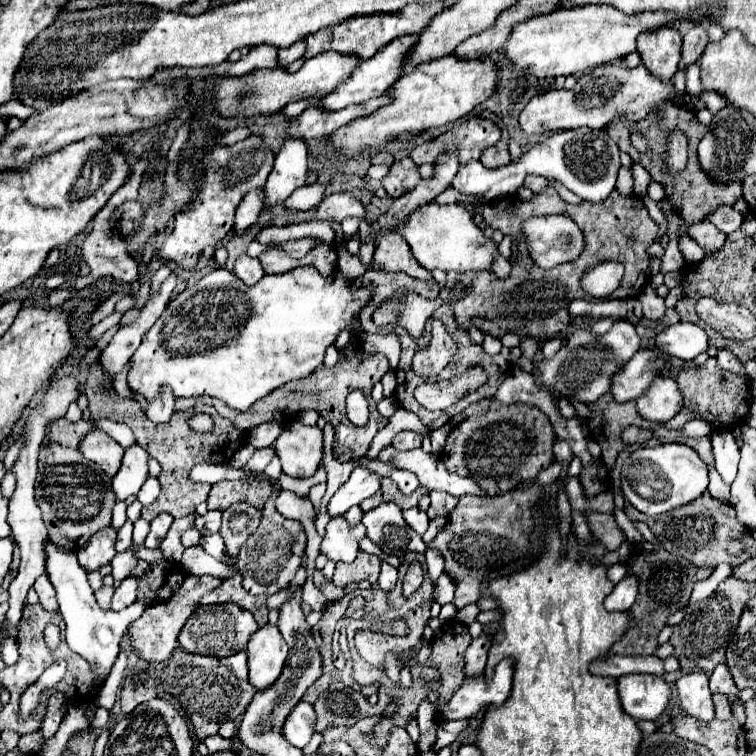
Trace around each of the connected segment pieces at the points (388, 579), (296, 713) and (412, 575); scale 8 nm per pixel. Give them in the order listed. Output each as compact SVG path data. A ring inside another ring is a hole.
M383 563L381 565L381 573L379 573L379 589L381 591L391 591L395 587L395 581L397 581L397 569L391 567L389 563Z
M301 701L291 711L289 721L283 727L283 733L285 733L285 739L291 745L303 749L311 741L311 737L315 733L315 711L313 711L313 705Z
M419 562L412 563L405 575L405 581L403 581L403 595L405 597L411 597L419 585L423 583L424 571L422 565Z

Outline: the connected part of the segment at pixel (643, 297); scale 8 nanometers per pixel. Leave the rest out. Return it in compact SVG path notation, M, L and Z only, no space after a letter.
M645 287L645 289L637 295L637 299L639 299L641 305L643 305L643 317L645 317L645 319L649 319L649 321L659 321L659 319L663 317L663 313L665 313L665 303L663 303L663 299L655 293L653 287Z

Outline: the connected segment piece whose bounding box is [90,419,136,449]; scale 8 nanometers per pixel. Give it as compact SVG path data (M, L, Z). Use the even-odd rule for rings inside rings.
M90 419L91 422L94 422L97 425L97 428L106 432L112 439L117 441L124 449L127 449L136 443L133 432L131 429L122 423L116 423L109 419L99 419L93 420Z

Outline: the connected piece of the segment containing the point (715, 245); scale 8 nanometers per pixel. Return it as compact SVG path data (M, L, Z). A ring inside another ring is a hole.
M699 221L689 225L689 237L693 241L697 241L697 245L707 251L707 253L715 253L723 247L725 243L725 233L721 233L715 225L711 225L709 221Z

